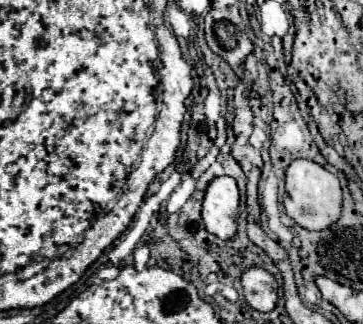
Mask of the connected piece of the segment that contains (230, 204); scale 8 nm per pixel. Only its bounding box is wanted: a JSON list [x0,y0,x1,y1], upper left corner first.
[202,176,238,238]

